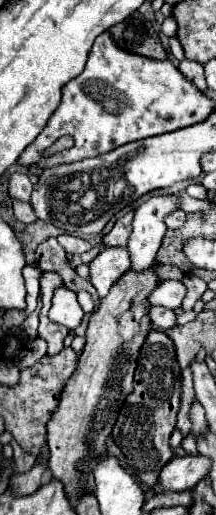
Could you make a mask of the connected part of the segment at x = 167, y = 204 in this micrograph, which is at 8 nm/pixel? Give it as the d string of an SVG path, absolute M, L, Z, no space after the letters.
M177 194L153 196L135 210L133 232L127 244L127 250L131 252L131 270L145 270L155 262L167 232L165 218L171 212L181 210L181 202L183 200Z

